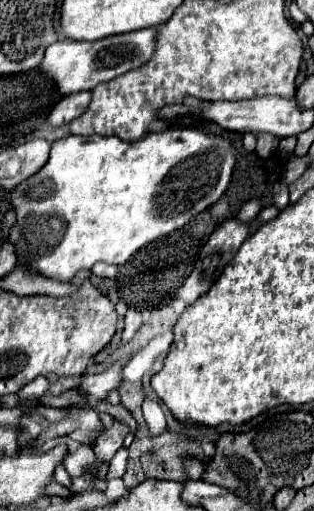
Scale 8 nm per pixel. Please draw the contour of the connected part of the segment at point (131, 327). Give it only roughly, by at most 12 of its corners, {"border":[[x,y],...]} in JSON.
{"border":[[129,307],[124,317],[122,343],[132,339],[143,323],[142,313]]}

